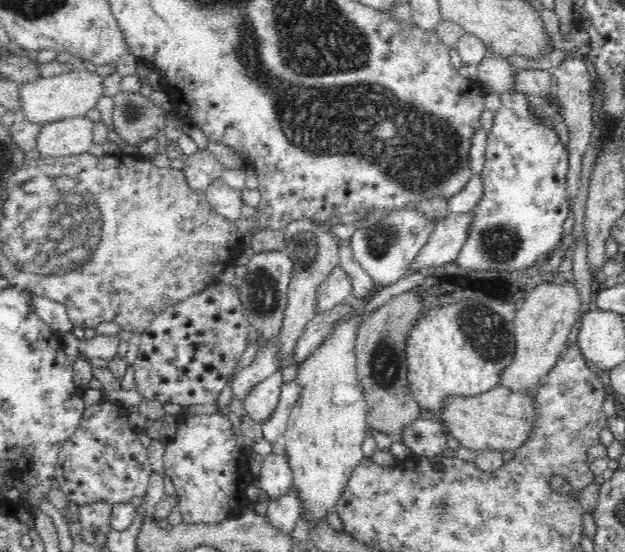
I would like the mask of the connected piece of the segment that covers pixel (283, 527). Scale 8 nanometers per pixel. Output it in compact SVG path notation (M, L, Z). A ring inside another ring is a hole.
M290 489L278 500L267 504L266 522L274 527L278 534L291 535L298 518L300 518L298 495Z

